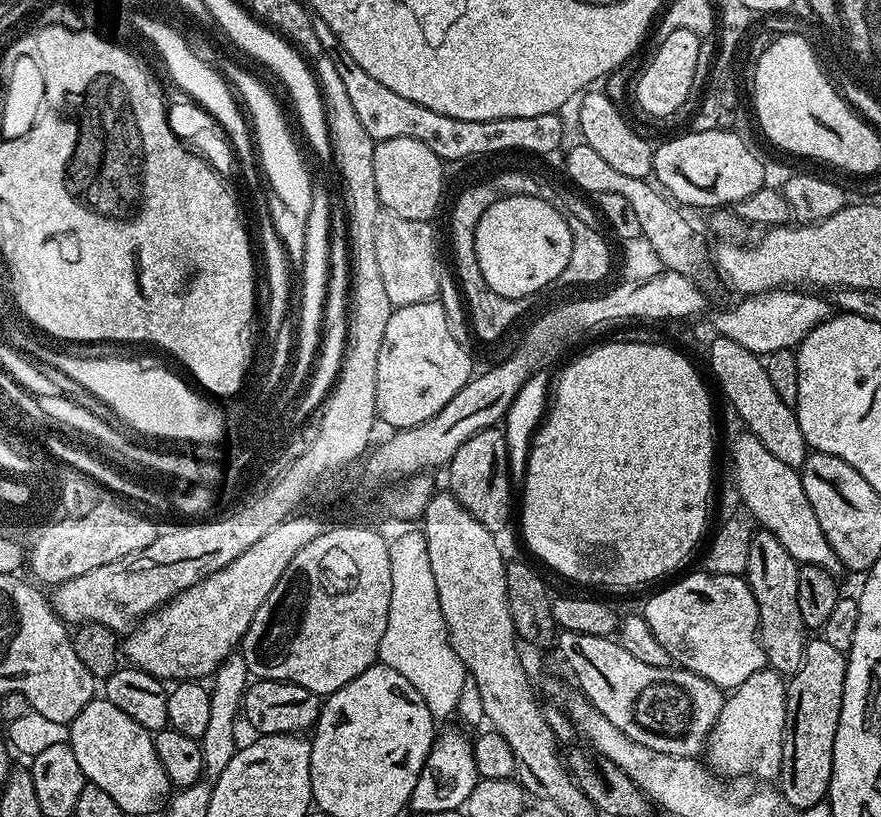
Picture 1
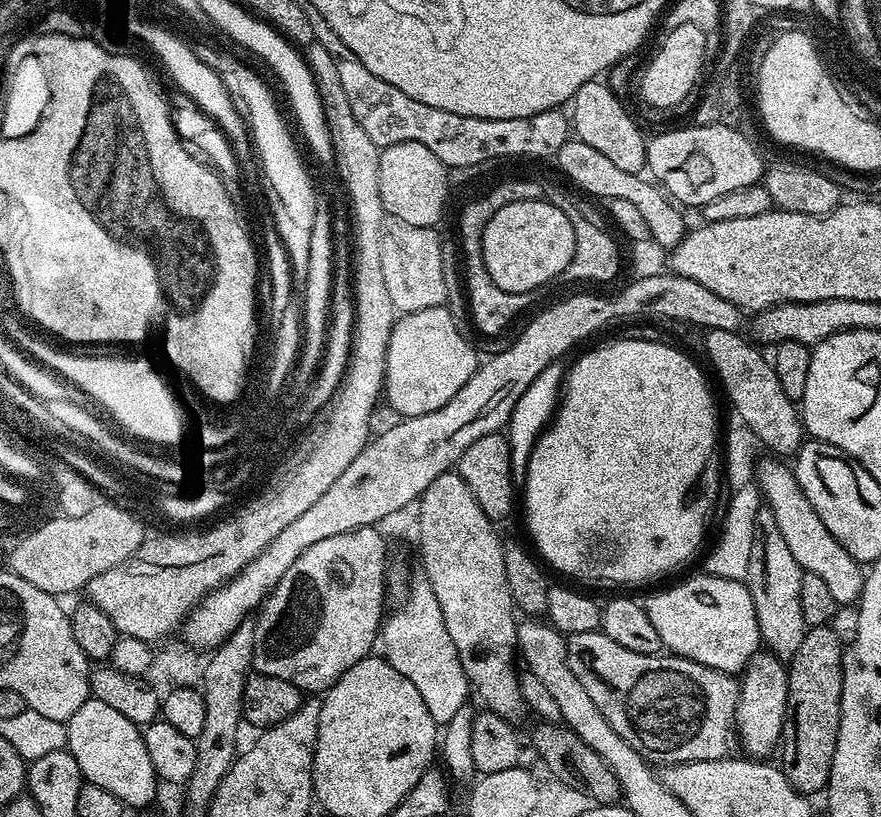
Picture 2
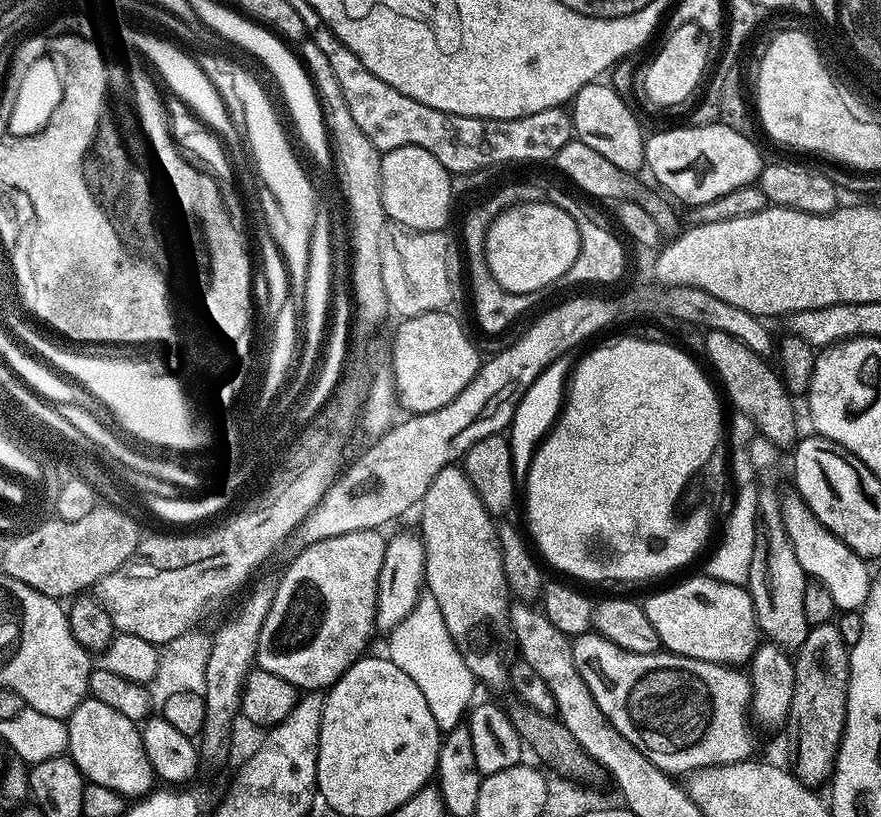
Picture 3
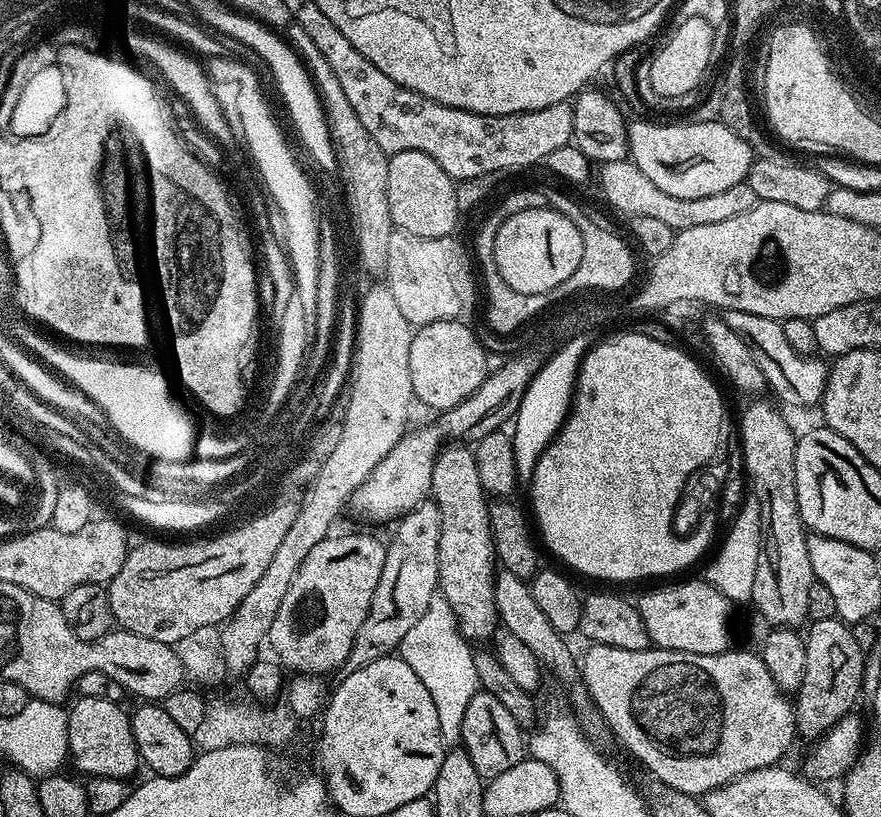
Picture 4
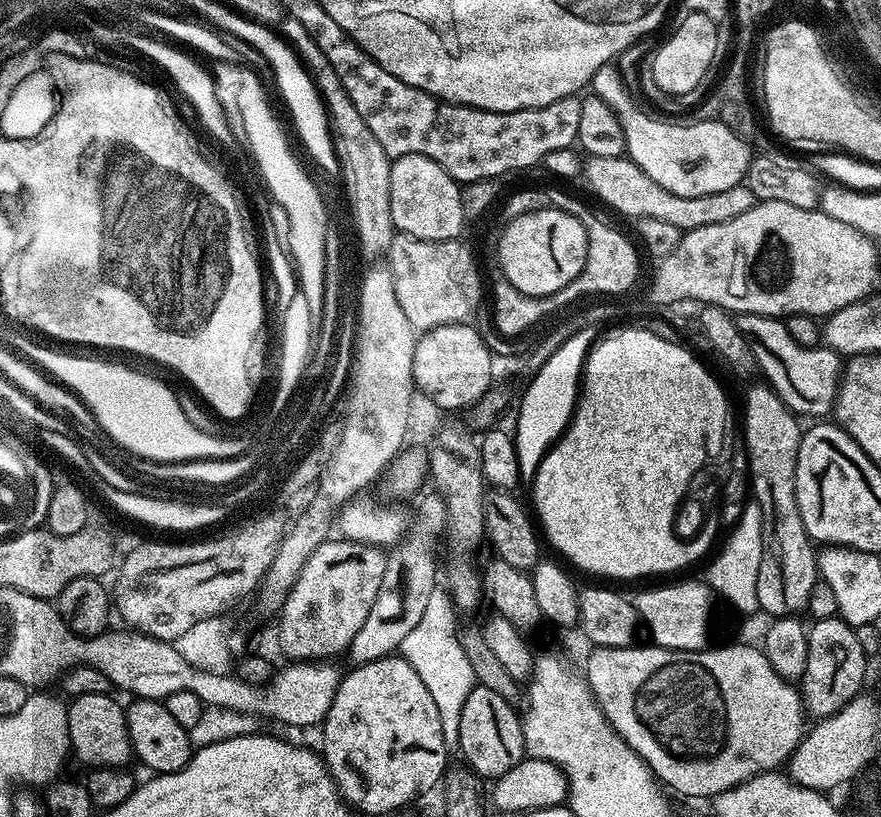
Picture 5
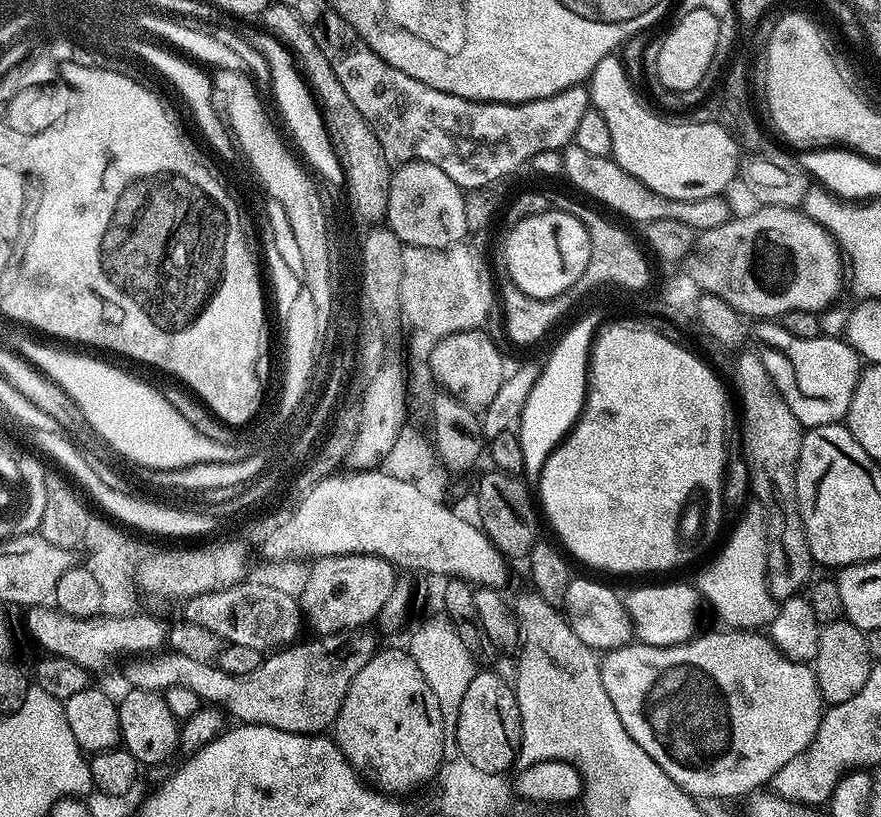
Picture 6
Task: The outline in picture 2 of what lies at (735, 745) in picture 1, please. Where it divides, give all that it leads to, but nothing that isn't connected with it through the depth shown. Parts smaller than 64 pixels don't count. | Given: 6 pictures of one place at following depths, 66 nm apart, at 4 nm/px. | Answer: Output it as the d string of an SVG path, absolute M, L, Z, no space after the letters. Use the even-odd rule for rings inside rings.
M761 650L748 663L742 679L739 681L740 697L736 707L734 725L739 743L749 757L768 758L772 751L777 751L784 735L784 715L788 705L788 669L785 661L773 656L767 650Z

